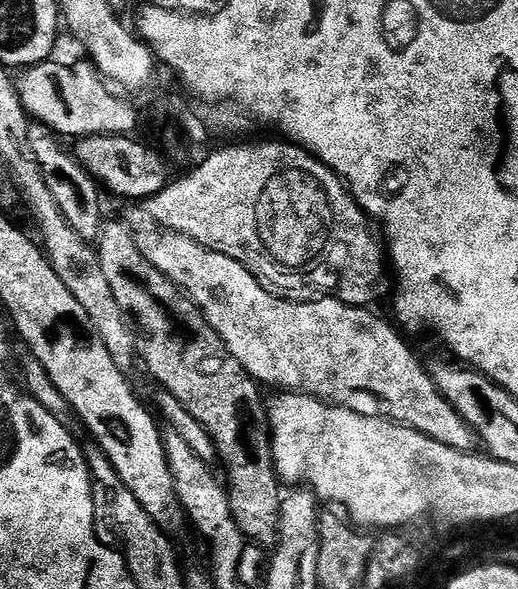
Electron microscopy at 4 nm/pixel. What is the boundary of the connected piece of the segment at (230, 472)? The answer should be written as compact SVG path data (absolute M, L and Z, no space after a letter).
M109 219L105 223L104 229L100 232L98 241L98 251L100 253L100 261L102 262L102 271L106 273L106 279L110 281L110 291L114 293L114 298L118 298L118 306L122 306L125 316L128 318L128 323L132 325L132 333L136 336L136 351L138 360L141 365L145 364L148 367L148 372L154 379L160 383L159 387L163 391L174 394L174 398L178 398L178 402L182 402L182 406L186 406L186 410L190 410L190 414L194 414L194 418L198 418L198 422L202 422L202 426L210 434L210 438L216 447L216 454L219 463L224 463L223 475L226 477L226 487L228 489L228 497L230 498L230 510L234 510L234 522L238 522L238 526L242 530L245 541L257 544L260 548L268 548L267 550L275 549L276 544L280 540L280 506L282 503L282 481L276 474L276 463L272 460L272 441L270 439L270 425L268 423L268 414L266 411L266 400L260 397L262 391L261 385L253 380L247 370L242 366L242 362L238 362L238 358L234 358L234 354L230 354L230 350L226 346L226 342L222 342L222 338L215 330L208 325L204 320L204 315L200 313L200 309L183 295L179 288L172 283L171 280L162 275L162 273L153 271L152 276L148 276L144 280L144 284L139 284L130 273L124 268L145 268L149 267L148 259L142 254L137 237L132 237L132 232L124 224L119 224L118 221Z

